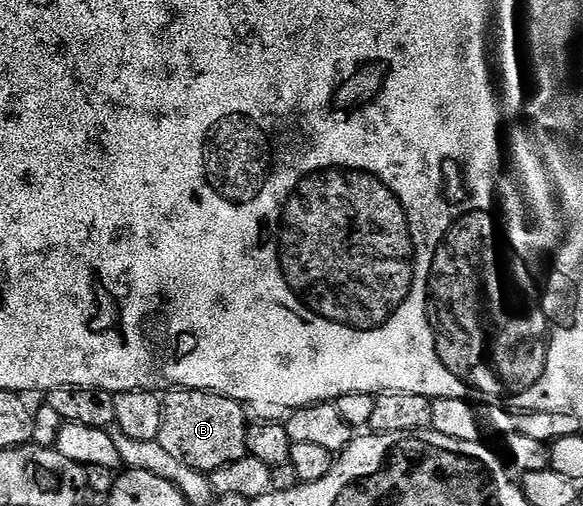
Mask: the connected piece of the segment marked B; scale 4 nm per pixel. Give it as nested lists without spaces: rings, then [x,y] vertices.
[[[172,391],[165,397],[168,398],[162,401],[164,414],[158,440],[171,458],[211,475],[249,456],[250,422],[241,402],[203,391]]]

